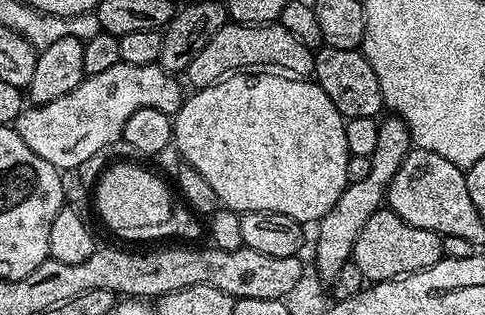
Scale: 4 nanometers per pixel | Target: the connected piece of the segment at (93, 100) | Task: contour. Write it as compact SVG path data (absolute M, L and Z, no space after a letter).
M119 61L116 67L108 67L108 71L100 71L100 75L83 77L76 88L68 91L68 95L60 95L60 99L52 99L52 103L31 104L23 108L16 122L16 128L20 139L24 139L24 143L28 143L28 147L32 147L36 155L40 155L40 159L52 163L59 171L76 168L90 156L96 155L96 151L108 147L113 141L121 138L124 123L128 123L128 115L132 115L132 111L152 107L156 111L164 111L171 115L177 113L184 100L181 84L183 85L183 82L175 74L163 69L159 64L136 67L132 63Z

